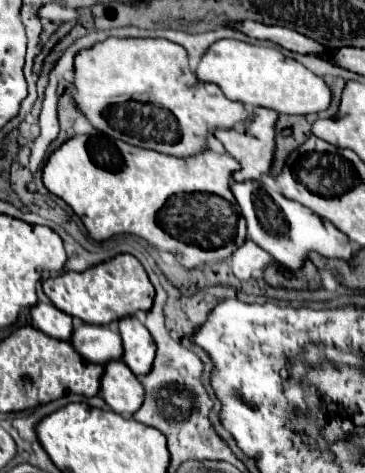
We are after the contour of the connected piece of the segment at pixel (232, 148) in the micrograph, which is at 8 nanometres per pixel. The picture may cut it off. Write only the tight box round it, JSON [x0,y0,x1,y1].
[213,107,277,181]

